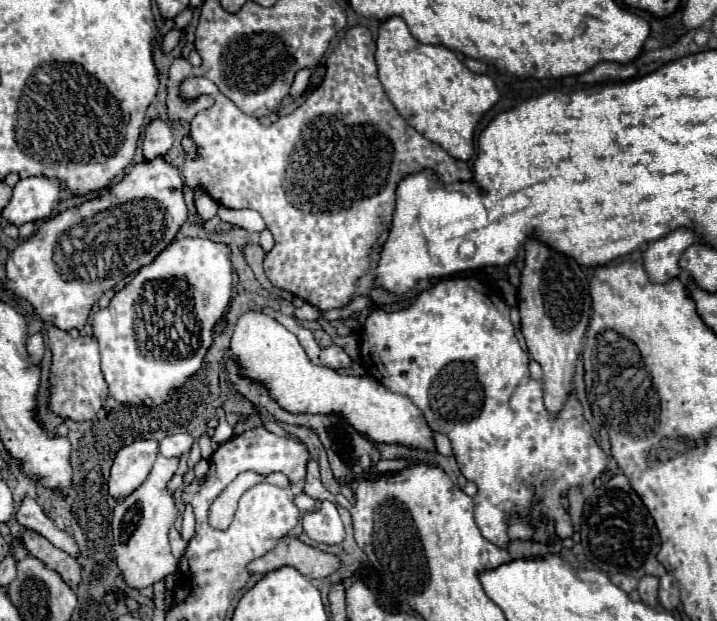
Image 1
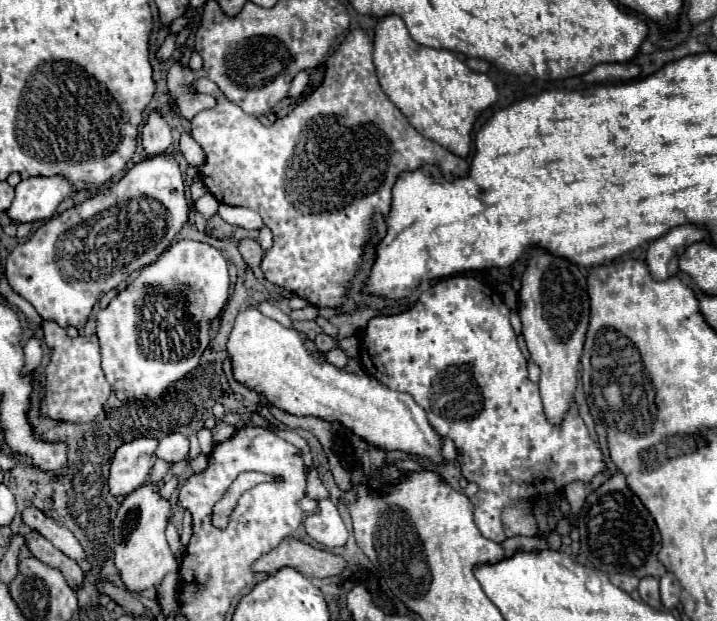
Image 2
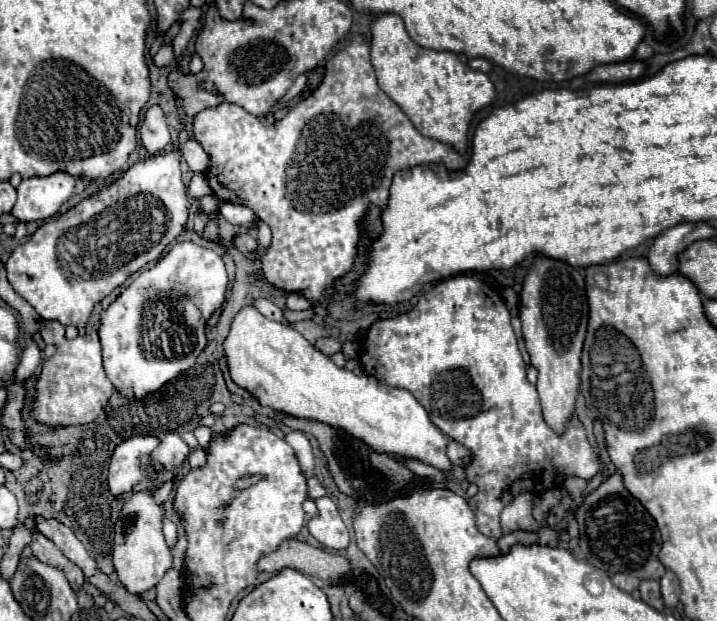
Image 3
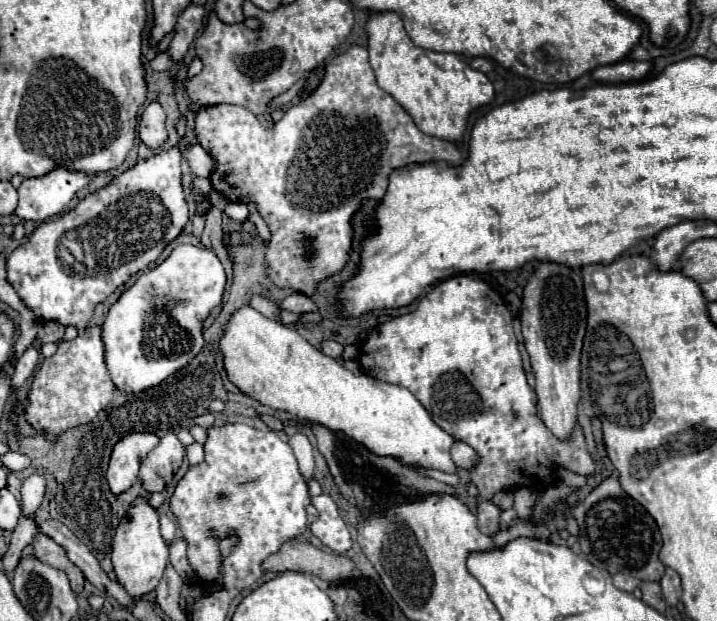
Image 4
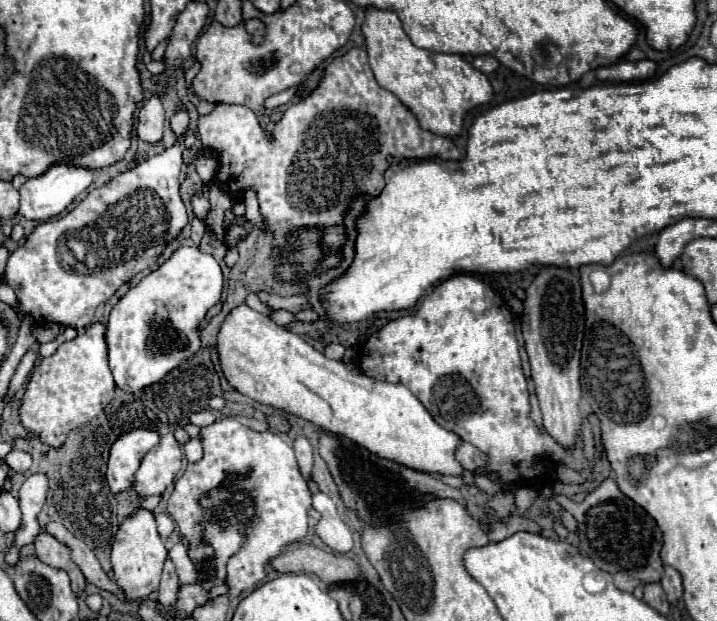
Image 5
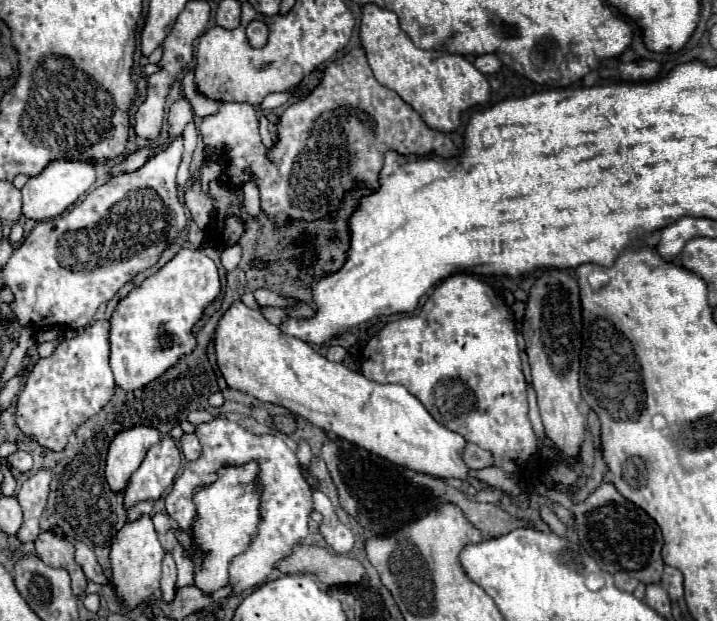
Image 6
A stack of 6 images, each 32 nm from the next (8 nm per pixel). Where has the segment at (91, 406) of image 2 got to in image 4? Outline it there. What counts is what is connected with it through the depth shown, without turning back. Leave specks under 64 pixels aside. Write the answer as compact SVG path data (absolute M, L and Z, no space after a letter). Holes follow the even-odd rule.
M44 322L38 328L40 342L58 342L62 338L62 330L58 330L58 322ZM90 326L84 334L78 334L78 338L60 342L58 352L44 358L36 368L28 402L24 406L24 418L34 430L42 432L50 442L56 442L66 430L92 422L98 412L110 404L114 390L116 386L104 358L102 328Z

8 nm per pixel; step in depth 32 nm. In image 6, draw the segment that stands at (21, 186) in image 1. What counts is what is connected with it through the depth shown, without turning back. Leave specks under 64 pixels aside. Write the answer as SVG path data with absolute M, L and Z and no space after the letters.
M52 160L38 176L32 176L22 188L22 212L26 218L48 220L60 216L68 206L72 206L96 180L98 160Z

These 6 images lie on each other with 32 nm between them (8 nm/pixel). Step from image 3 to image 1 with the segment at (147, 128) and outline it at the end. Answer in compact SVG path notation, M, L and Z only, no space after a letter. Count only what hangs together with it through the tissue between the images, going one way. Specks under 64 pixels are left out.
M154 118L150 124L144 126L144 144L142 144L142 150L144 150L144 156L146 160L154 160L158 156L164 156L170 146L172 146L172 132L170 132L170 126L160 120L160 118Z

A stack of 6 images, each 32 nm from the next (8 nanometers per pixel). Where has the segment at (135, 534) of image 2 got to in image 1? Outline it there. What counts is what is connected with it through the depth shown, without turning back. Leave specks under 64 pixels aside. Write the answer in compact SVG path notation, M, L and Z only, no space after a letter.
M158 456L146 482L130 496L126 496L114 510L112 532L116 538L114 544L116 564L122 572L124 582L130 588L142 590L178 570L178 560L172 556L168 536L166 536L168 528L174 524L176 518L176 506L172 496L166 492L166 484L172 478L176 468L178 468L178 460L168 460L164 456Z

